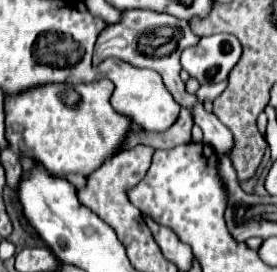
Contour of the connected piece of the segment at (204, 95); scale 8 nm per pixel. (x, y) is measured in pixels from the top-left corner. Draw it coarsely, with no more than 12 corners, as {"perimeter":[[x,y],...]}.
{"perimeter":[[227,81],[217,85],[201,85],[197,99],[201,103],[213,101],[223,93]]}

